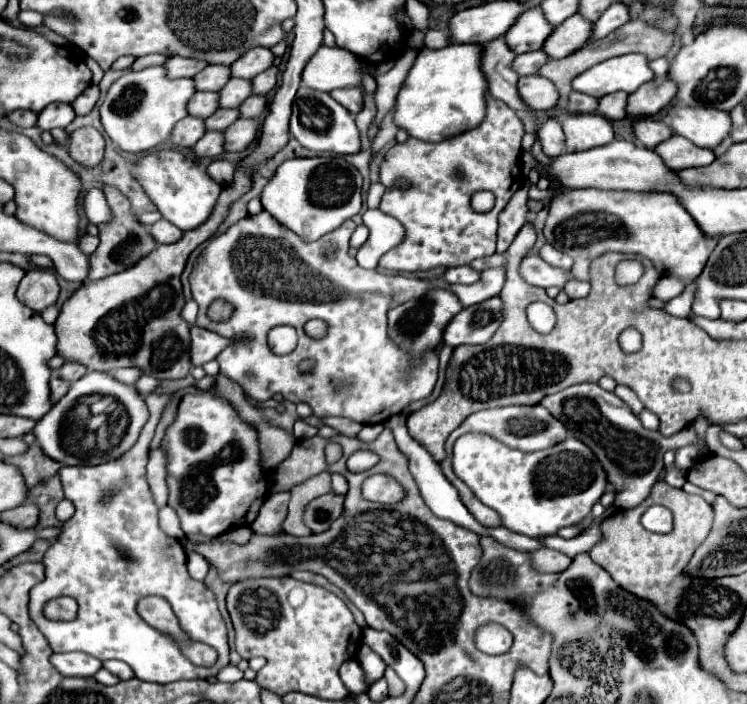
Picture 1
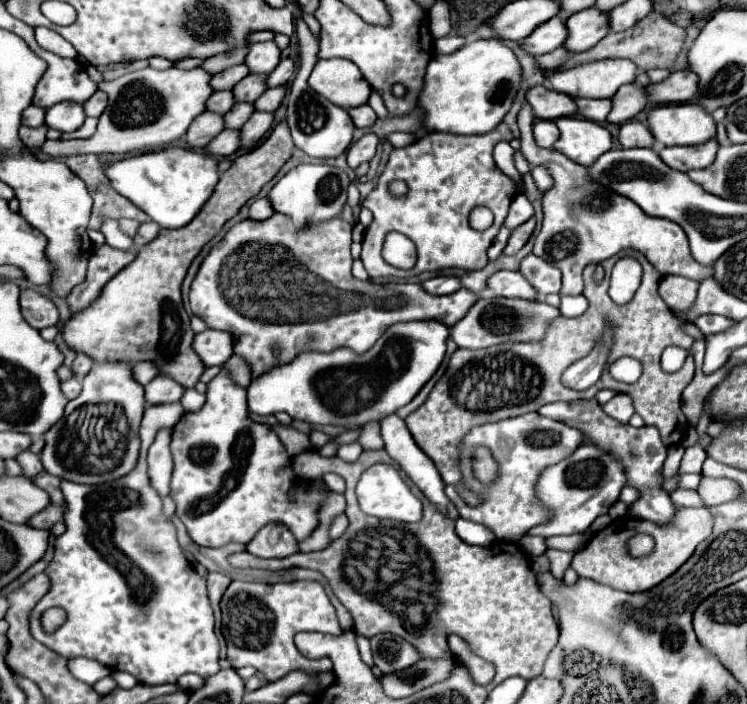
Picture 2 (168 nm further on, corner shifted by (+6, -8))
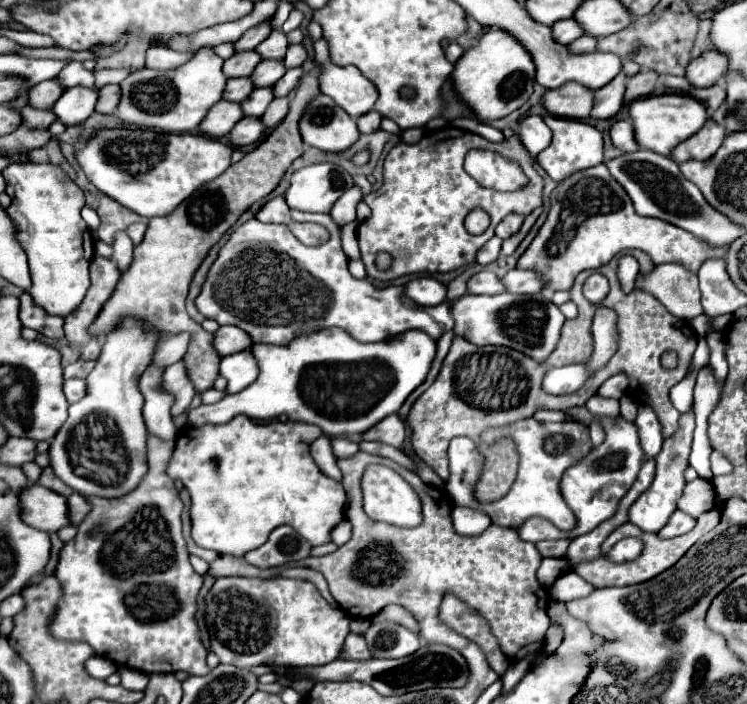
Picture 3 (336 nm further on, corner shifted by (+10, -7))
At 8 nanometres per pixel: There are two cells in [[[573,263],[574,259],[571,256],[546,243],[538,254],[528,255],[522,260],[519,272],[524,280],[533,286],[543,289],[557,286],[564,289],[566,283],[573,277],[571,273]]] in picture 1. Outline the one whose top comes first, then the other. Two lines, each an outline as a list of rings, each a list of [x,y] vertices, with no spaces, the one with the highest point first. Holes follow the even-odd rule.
[[[550,243],[544,244],[542,248],[540,248],[538,255],[540,255],[541,259],[548,264],[552,264],[554,267],[563,268],[564,270],[571,271],[571,268],[574,263],[574,259],[568,254],[564,254],[561,250],[552,246]]]
[[[538,254],[528,255],[527,258],[524,258],[519,272],[528,284],[543,289],[552,286],[564,289],[566,283],[573,277],[571,271],[548,264]]]

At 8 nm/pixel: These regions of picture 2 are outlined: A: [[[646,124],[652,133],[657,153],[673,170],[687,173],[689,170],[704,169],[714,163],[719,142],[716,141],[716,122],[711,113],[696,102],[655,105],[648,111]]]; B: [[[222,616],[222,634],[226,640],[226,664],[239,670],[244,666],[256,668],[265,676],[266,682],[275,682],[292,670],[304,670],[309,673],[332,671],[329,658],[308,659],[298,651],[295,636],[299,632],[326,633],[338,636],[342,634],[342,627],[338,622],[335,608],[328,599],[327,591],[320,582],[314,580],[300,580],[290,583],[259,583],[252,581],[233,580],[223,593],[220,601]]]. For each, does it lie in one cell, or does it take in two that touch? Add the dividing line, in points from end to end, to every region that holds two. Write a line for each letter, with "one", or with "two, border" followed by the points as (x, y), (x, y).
A: two, border (715, 137), (695, 145), (669, 145), (658, 148)
B: one

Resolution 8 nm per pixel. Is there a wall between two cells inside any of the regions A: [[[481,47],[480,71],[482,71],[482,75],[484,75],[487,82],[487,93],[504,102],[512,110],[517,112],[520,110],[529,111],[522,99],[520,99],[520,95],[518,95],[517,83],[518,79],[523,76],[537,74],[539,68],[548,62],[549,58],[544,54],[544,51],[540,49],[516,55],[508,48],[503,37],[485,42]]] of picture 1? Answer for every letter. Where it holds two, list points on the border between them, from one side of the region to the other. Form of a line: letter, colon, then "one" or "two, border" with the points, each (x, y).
A: two, border (516, 55), (511, 61), (510, 67), (521, 76)

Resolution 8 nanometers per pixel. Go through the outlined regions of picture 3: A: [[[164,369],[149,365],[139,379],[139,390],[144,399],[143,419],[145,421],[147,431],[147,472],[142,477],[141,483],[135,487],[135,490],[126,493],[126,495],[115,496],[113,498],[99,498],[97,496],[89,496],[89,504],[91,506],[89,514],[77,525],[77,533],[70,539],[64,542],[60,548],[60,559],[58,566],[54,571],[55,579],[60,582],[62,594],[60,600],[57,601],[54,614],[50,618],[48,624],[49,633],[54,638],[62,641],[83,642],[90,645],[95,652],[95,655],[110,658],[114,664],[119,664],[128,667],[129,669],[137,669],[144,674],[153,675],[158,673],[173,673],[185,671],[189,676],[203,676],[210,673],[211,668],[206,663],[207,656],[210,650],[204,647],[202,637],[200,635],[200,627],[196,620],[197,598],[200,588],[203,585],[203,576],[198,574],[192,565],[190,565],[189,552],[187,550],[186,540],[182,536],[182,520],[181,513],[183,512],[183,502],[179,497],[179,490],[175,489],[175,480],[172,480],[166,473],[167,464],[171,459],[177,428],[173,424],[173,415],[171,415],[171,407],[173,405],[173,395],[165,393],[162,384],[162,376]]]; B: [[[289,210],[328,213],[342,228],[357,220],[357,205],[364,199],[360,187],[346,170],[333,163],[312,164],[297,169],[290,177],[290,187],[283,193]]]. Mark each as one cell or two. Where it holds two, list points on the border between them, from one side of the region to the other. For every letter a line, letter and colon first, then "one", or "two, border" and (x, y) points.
A: two, border (149, 434), (151, 433), (162, 440), (174, 440)
B: two, border (355, 184), (350, 186), (333, 203), (329, 213)

